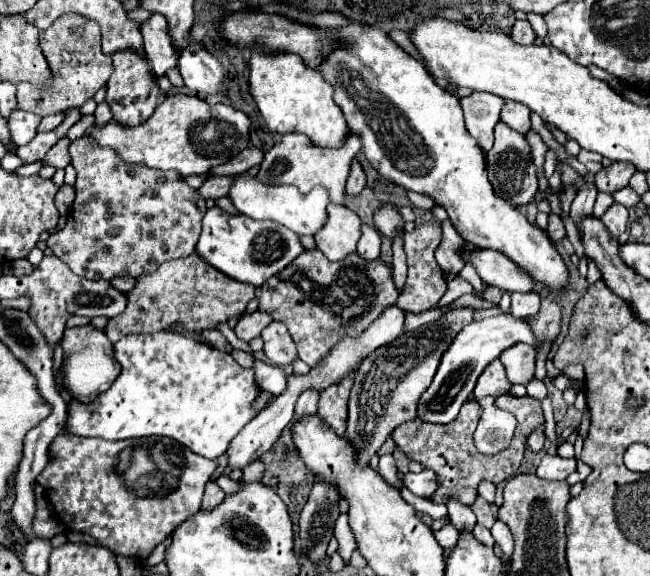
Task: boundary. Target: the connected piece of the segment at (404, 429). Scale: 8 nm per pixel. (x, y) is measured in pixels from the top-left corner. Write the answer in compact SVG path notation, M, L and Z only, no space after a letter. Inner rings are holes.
M505 393L501 397L497 397L495 405L499 409L507 409L517 417L517 431L513 435L511 445L497 453L497 455L481 455L475 451L473 447L473 431L477 427L477 421L481 417L481 407L475 399L469 399L463 403L459 417L451 423L445 425L433 425L433 423L425 423L421 419L411 419L403 425L399 425L393 433L391 439L395 441L395 445L413 461L423 463L427 469L433 469L439 477L439 489L433 495L435 503L445 503L447 497L455 497L465 505L473 505L475 497L477 497L477 483L487 479L491 483L501 483L509 477L513 477L523 461L523 451L525 451L525 441L527 437L543 423L543 411L541 411L541 401L535 397L513 397L511 393Z

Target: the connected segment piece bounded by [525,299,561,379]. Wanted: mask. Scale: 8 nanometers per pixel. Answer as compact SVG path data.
M543 299L539 313L525 319L525 323L533 327L533 335L539 341L539 345L535 345L535 351L537 351L535 375L539 379L545 377L545 359L549 353L549 345L555 341L559 333L559 319L561 319L561 305L555 299Z

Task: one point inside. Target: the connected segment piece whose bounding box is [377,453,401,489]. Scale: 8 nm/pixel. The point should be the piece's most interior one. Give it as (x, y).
(387, 468)

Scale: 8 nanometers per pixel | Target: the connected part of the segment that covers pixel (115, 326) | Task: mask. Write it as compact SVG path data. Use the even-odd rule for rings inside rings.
M197 253L181 259L159 265L153 275L137 279L133 291L127 293L129 305L125 313L109 319L105 335L115 343L125 333L153 333L169 329L175 321L181 321L189 331L199 333L201 329L215 329L217 323L227 321L229 317L239 317L247 303L255 297L255 287L233 281L217 269L209 269Z

